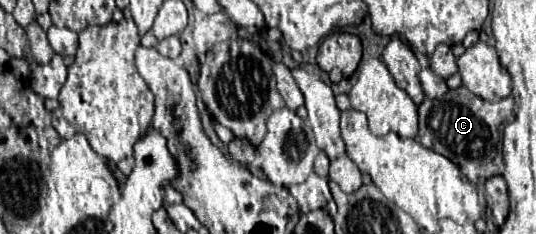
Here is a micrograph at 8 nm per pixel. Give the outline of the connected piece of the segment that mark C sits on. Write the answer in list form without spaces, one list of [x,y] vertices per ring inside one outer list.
[[[465,86],[449,90],[441,98],[425,98],[419,106],[419,140],[423,146],[451,158],[463,174],[477,186],[495,174],[503,174],[501,128],[515,118],[515,102],[511,96],[501,102],[487,102],[473,96]]]

